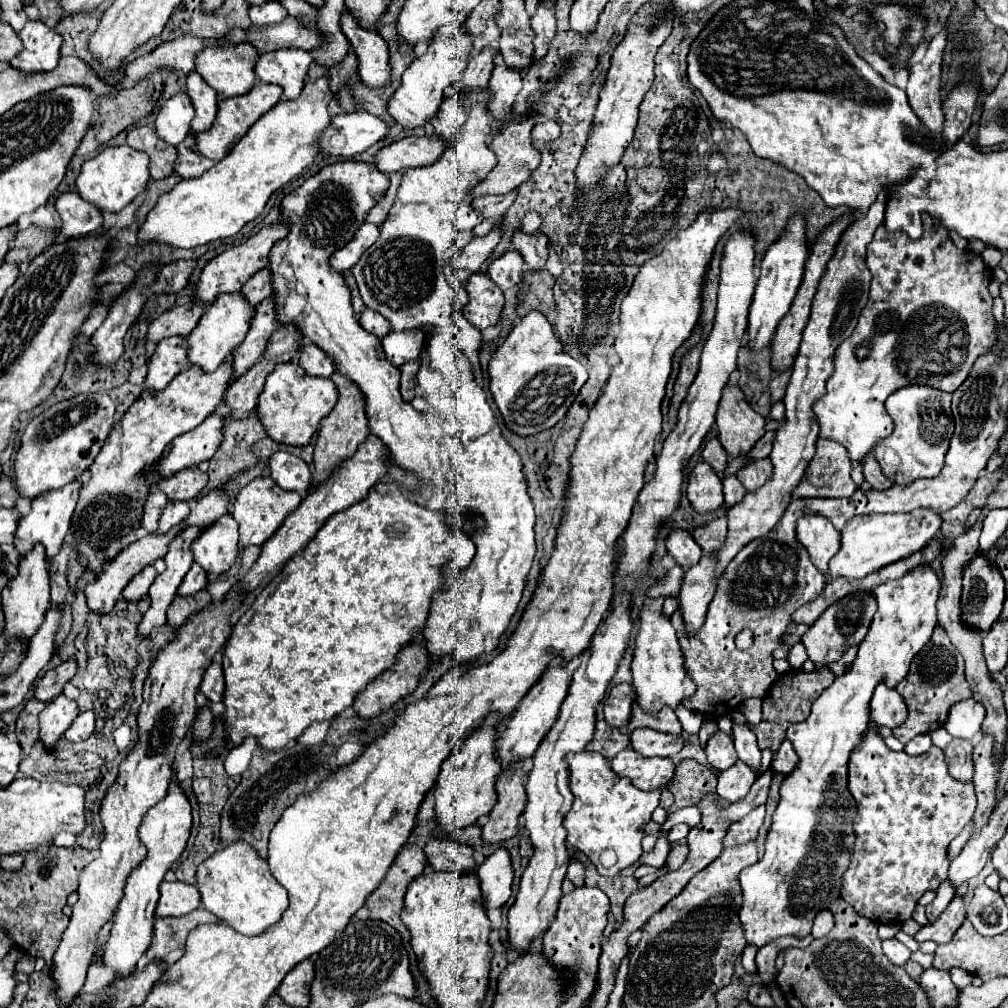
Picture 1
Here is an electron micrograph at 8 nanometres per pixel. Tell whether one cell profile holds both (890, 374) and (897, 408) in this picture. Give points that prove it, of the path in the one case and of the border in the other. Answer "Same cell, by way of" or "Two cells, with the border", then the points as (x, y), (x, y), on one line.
Two cells, with the border (878, 443), (881, 439), (890, 436), (894, 429), (894, 421), (885, 407), (886, 400), (893, 393), (896, 393), (896, 390), (913, 383), (933, 387)

